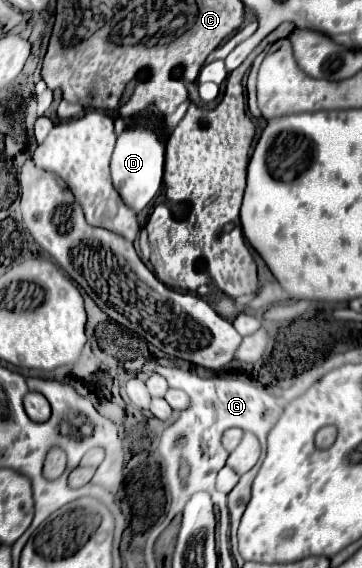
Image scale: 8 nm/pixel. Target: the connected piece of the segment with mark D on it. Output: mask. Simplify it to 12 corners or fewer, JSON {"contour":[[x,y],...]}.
{"contour":[[147,128],[117,138],[113,186],[131,210],[157,196],[163,142]]}

